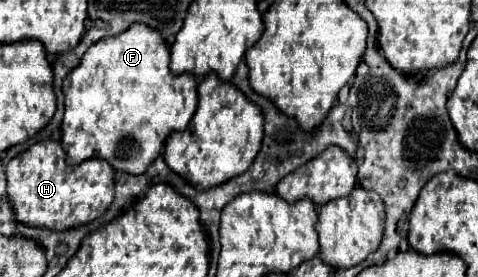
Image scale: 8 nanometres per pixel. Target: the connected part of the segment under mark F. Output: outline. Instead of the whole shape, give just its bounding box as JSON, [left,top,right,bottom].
[62,24,198,176]

